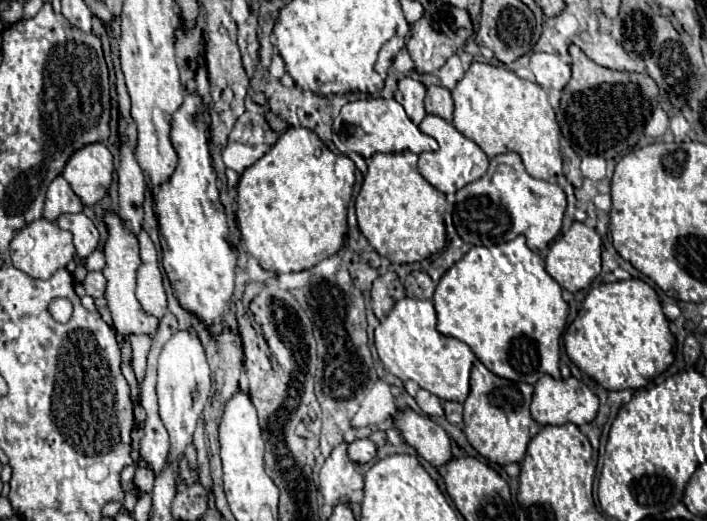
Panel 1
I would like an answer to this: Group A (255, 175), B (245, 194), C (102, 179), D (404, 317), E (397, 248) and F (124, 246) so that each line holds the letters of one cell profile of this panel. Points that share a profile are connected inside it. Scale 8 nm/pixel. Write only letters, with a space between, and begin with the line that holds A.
A B
C
D
E
F

